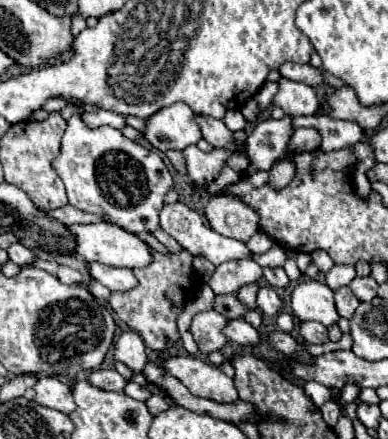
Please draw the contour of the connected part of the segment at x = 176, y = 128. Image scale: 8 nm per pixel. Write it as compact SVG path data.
M176 102L148 118L144 138L156 150L166 152L184 150L190 144L198 144L198 140L202 140L202 134L196 122L196 112L188 104Z

